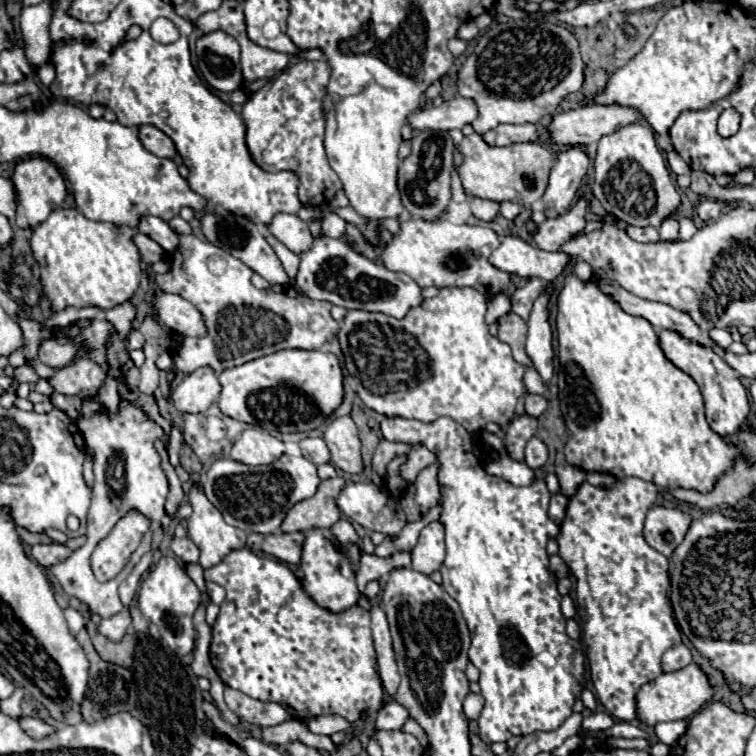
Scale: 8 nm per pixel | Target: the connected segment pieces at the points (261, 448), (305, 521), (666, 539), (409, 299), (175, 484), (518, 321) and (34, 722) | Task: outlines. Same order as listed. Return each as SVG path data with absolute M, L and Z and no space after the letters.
M250 428L240 434L240 438L232 446L232 460L244 462L248 466L260 466L260 464L272 464L280 454L284 452L284 444L270 436L268 432Z
M328 478L322 480L318 486L318 492L312 498L306 498L304 502L298 502L292 506L288 516L282 522L284 532L306 532L310 528L330 528L334 522L338 522L338 506L336 506L336 494L346 486L344 478Z
M656 506L646 516L644 538L654 550L670 558L674 548L684 540L690 522L692 518L680 510Z
M318 236L314 246L300 256L300 268L296 274L296 290L312 300L326 300L346 310L368 310L382 312L394 318L404 318L410 308L424 302L422 288L408 278L408 274L396 274L384 264L370 262L348 248L344 240Z
M158 442L156 450L158 450L158 454L160 454L161 468L169 483L169 493L168 498L166 498L166 514L168 514L170 518L174 518L174 516L176 516L176 510L178 510L178 506L180 506L180 502L184 500L184 490L182 490L182 486L180 486L180 480L178 480L178 476L176 476L174 467L170 466L169 457L168 454L166 454L164 444Z
M514 312L502 316L498 322L500 322L498 338L502 342L510 344L512 356L514 356L516 362L520 362L522 366L530 366L532 360L528 358L528 354L524 350L524 342L526 342L526 322L518 314L514 314Z
M20 718L20 726L32 738L46 738L48 734L54 732L54 726L46 724L44 720L38 720L38 718Z

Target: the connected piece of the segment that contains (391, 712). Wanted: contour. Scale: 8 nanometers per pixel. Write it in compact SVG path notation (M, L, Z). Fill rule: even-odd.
M392 700L392 702L386 702L380 708L380 712L376 716L376 728L380 728L380 730L400 730L408 718L410 718L408 708L398 704L396 700Z

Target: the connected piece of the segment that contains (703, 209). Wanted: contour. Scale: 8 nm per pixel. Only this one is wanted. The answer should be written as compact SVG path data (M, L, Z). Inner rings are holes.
M704 198L704 200L700 200L696 212L698 212L698 216L700 216L704 222L710 222L710 220L716 220L716 218L722 214L722 204L716 202L716 200Z

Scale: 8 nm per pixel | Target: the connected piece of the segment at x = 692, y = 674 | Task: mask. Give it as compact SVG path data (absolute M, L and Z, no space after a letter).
M688 664L682 670L676 670L670 674L660 674L660 678L656 678L654 682L644 684L636 692L636 712L638 712L638 718L642 724L654 728L658 722L690 718L712 698L712 694L714 694L714 690L708 684L706 674L696 664Z

